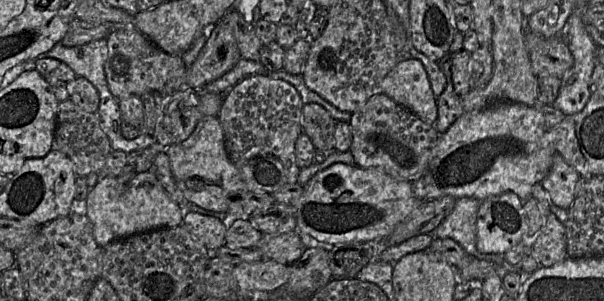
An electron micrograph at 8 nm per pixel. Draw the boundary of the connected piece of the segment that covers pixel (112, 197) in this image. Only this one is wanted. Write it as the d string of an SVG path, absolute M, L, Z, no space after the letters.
M153 170L137 174L105 176L98 180L86 197L86 215L92 223L100 247L137 233L183 225L185 210L173 201L159 183Z

